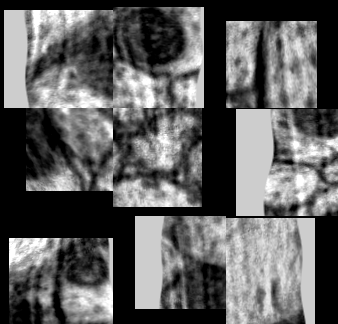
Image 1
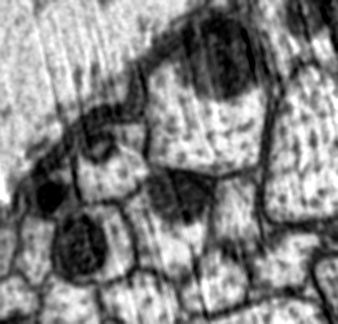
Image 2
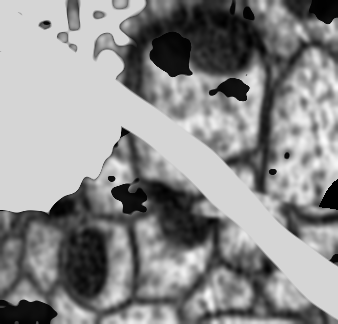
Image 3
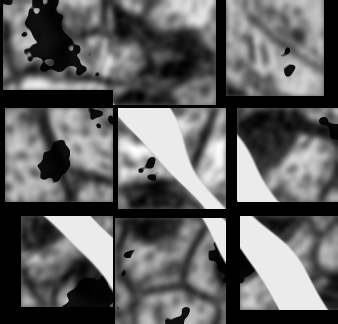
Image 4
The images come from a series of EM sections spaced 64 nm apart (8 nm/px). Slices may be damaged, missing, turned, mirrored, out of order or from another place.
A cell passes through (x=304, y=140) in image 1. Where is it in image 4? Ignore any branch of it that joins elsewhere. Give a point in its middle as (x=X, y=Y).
(x=160, y=238)

